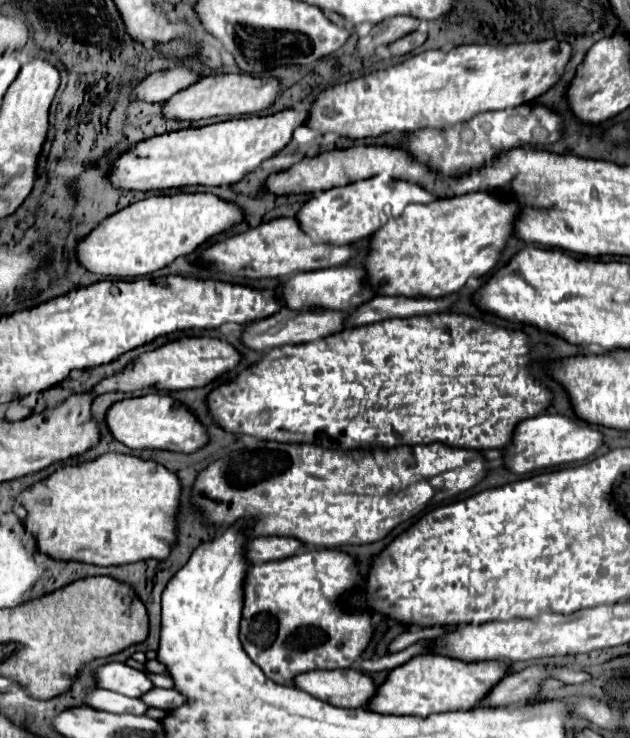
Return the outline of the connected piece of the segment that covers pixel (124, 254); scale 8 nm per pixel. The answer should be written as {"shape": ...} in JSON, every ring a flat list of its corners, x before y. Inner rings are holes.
{"shape":[[212,193,154,195,136,201,98,223,78,241,76,259,86,271,96,275,144,277,170,265,174,259,196,251,206,239,230,229,242,219,244,215,238,205,222,201]]}

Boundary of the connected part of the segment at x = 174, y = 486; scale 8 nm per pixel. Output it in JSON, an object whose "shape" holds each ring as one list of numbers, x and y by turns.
{"shape":[[104,453,92,461,78,465,62,465,48,479,28,487,18,495,18,503,26,509,24,529,36,539,40,553,56,561,80,561,90,565,124,565,144,559,166,559,176,543,176,521,180,481,166,467,144,461,134,455]]}

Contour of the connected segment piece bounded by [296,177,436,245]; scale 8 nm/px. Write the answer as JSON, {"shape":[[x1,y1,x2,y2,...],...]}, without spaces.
{"shape":[[372,177,344,187,332,187,328,191,314,195,300,207,300,211,296,213,296,221,300,223,306,235,312,235,314,243,348,245,358,239,370,237,390,217,400,215,406,205,430,201,436,201,436,197,418,185,412,185,408,181,396,181,390,177]]}

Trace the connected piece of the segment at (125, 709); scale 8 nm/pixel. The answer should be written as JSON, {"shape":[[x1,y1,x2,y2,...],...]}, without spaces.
{"shape":[[92,689,84,697,84,705,90,705,100,711,110,711,110,713,132,713,132,715,144,715,148,707,140,699,132,697,122,697,118,693,110,693,104,689]]}

